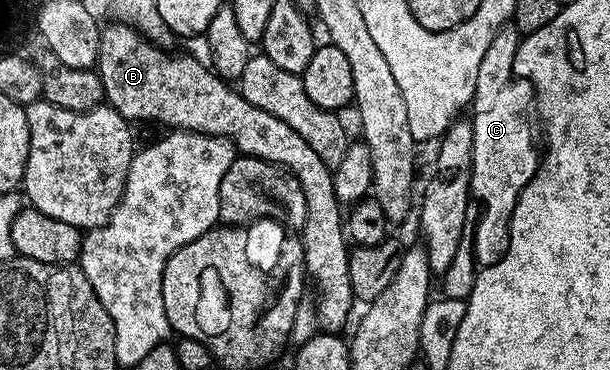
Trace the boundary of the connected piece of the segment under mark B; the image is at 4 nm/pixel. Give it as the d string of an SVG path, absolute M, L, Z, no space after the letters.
M111 23L100 30L100 50L95 63L95 70L100 74L104 99L118 115L122 115L129 123L135 121L157 121L160 125L168 125L169 130L185 129L191 133L205 133L215 137L224 137L236 147L237 154L245 157L261 157L271 161L281 169L293 173L304 192L306 199L306 219L298 233L300 250L304 253L302 262L307 280L316 284L314 308L316 324L325 333L340 333L352 313L354 298L352 295L352 276L350 275L350 242L346 236L346 217L342 212L342 203L336 198L334 187L334 170L310 148L310 143L294 131L294 127L282 123L270 111L262 111L262 107L254 107L240 93L239 88L233 87L224 78L219 77L207 64L204 65L196 57L187 57L184 53L169 51L161 48L155 42L141 36L139 30L130 25Z

